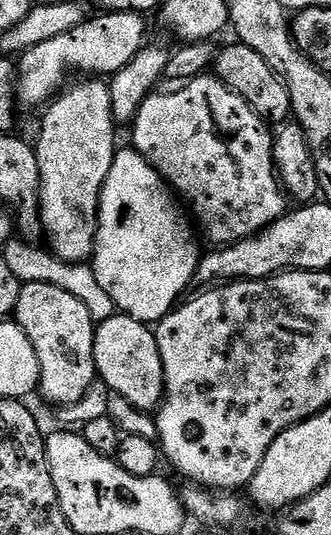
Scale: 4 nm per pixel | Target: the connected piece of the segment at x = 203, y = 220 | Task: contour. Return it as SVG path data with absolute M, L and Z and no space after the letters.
M215 76L195 78L193 82L183 83L177 90L180 90L177 94L160 94L161 92L153 92L148 95L148 99L142 104L142 108L138 108L136 119L130 124L130 130L132 130L131 145L162 175L164 181L175 191L179 201L186 207L187 213L194 219L199 233L201 235L204 233L205 236L212 241L211 245L213 247L232 246L235 242L241 242L247 238L255 238L261 230L265 230L270 224L274 224L280 219L290 206L289 199L286 197L282 189L282 183L276 173L276 166L272 163L273 135L270 133L270 130L268 134L267 128L269 129L269 127L266 125L265 119L256 114L254 110L250 108L250 104L246 104L246 100L242 100L242 96L238 96L225 82L221 82L220 79Z

